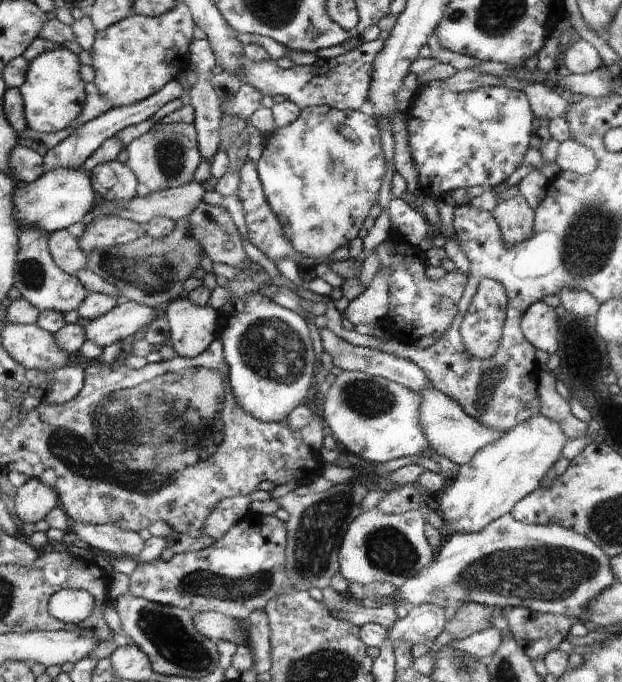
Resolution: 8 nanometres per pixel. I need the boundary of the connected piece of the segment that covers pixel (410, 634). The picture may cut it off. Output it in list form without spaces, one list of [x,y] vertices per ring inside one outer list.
[[[420,604],[409,607],[406,617],[398,619],[388,630],[388,637],[397,644],[399,641],[415,644],[430,645],[444,628],[445,608],[438,608],[436,604]]]

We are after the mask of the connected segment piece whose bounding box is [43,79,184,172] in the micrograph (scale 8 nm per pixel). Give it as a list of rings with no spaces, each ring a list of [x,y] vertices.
[[[177,79],[170,80],[163,88],[160,88],[158,92],[152,94],[146,100],[136,102],[136,104],[130,104],[130,106],[122,106],[122,108],[113,108],[104,112],[98,118],[82,124],[79,128],[74,129],[74,132],[68,136],[65,140],[60,142],[54,148],[48,150],[44,158],[45,172],[48,170],[54,170],[54,168],[81,168],[86,160],[106,142],[108,138],[117,135],[123,129],[136,125],[137,123],[144,122],[151,118],[162,106],[175,99],[180,99],[184,93],[184,88],[178,82]]]

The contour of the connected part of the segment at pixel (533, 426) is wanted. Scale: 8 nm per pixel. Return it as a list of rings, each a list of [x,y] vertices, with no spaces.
[[[539,413],[502,434],[490,446],[477,452],[468,465],[461,467],[459,474],[454,479],[449,479],[448,485],[443,489],[444,494],[442,500],[440,500],[438,512],[444,524],[446,524],[446,528],[450,530],[450,534],[480,532],[490,522],[497,520],[505,513],[511,513],[513,507],[520,500],[540,487],[540,482],[544,480],[546,472],[553,470],[555,463],[561,458],[560,452],[562,452],[566,440],[566,434],[562,432],[562,426],[556,420],[550,420],[550,418],[546,418]]]

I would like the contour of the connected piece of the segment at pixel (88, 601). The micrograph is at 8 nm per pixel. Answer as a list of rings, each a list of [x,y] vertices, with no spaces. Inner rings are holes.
[[[64,588],[50,596],[49,611],[52,616],[76,625],[94,612],[94,606],[96,604],[92,594],[81,589]]]

